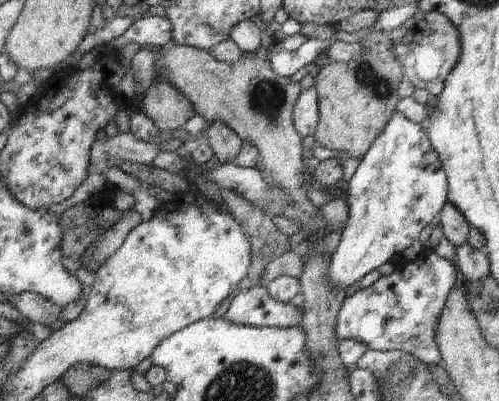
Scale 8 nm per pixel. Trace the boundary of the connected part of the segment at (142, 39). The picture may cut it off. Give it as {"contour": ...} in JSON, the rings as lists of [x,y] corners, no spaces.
{"contour":[[[148,16],[134,20],[130,30],[124,34],[128,44],[138,44],[141,47],[166,49],[174,43],[174,24],[166,16]]]}

